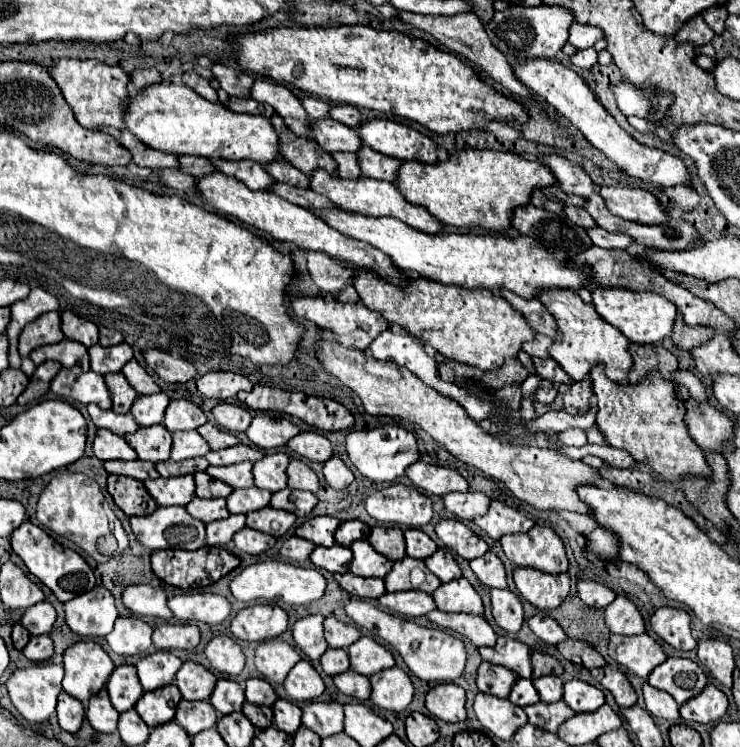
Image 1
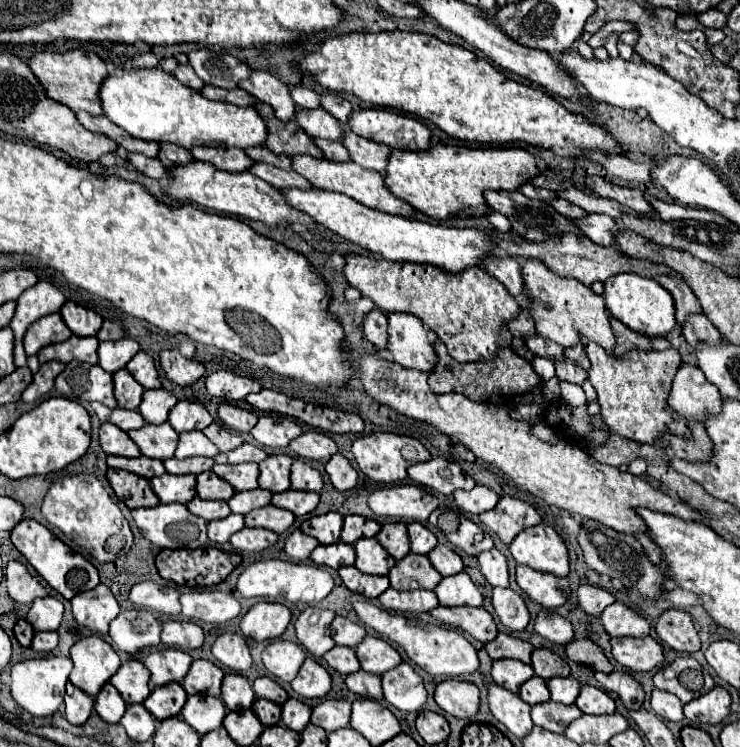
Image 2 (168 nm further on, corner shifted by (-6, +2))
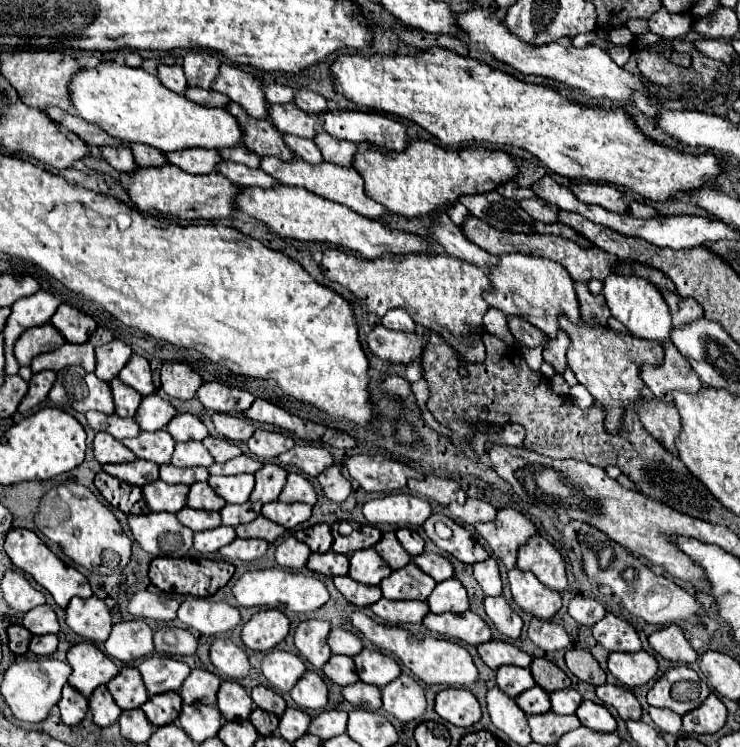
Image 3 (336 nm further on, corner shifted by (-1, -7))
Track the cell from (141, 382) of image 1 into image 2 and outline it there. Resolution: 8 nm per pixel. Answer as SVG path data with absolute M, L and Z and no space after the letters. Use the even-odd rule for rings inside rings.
M144 351L136 353L136 357L132 357L132 361L126 365L126 369L134 375L134 379L144 389L160 389L162 387L162 383L158 379L158 373L156 373L156 367L154 367L154 361Z

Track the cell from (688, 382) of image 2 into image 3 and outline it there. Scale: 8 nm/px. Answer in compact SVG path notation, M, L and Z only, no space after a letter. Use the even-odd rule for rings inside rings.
M665 340L661 346L665 350L663 362L659 366L643 366L643 370L639 370L639 376L655 398L673 404L671 390L695 394L701 382L699 376L691 370L689 362L679 354L679 350L675 350L671 340Z

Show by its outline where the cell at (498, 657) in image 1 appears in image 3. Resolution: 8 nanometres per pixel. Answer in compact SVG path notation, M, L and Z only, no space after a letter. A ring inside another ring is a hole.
M503 640L483 642L477 646L477 650L479 650L481 660L493 670L497 670L503 664L515 664L521 668L529 668L529 664L531 664L531 658L523 650L515 648L509 642L503 642Z

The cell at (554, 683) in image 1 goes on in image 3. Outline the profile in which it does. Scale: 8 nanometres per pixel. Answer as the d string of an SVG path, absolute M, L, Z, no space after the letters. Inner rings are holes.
M573 688L569 690L559 690L551 694L551 704L553 704L553 712L555 714L575 714L575 710L579 708L579 704L583 702L581 694Z

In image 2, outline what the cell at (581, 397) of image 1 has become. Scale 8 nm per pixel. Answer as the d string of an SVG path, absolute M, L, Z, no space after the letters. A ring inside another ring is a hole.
M576 345L572 349L566 349L564 355L566 355L566 361L562 363L556 361L558 379L582 385L588 379L588 369L590 369L590 361L588 361L588 355L584 353L584 347Z

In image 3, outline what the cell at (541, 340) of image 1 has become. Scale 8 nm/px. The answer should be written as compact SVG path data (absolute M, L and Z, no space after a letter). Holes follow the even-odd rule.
M497 308L487 310L487 314L483 314L483 326L485 326L485 330L487 330L489 334L499 336L499 338L501 338L503 342L507 342L509 346L515 342L513 334L511 334L509 328L507 328L507 318L505 318L505 314L503 314L501 310L497 310Z

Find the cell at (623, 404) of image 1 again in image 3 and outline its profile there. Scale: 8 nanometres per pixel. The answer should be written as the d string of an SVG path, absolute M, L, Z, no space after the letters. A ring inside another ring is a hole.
M559 314L559 326L567 332L567 336L571 338L571 346L567 350L567 362L571 366L571 370L575 372L579 384L583 384L589 394L595 398L597 404L605 406L607 408L607 418L605 418L605 426L609 432L617 434L619 428L621 428L621 416L623 416L623 408L625 406L633 406L635 400L639 400L643 394L643 380L639 378L639 366L649 362L649 364L659 364L663 360L663 348L659 342L651 342L651 340L645 340L645 338L635 338L633 334L619 334L615 330L611 330L607 326L607 330L599 330L599 326L591 326L587 322L579 322L579 324L573 324L569 318L563 318L563 314Z

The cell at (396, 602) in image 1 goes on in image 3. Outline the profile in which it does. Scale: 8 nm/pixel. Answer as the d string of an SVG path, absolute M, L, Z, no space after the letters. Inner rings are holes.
M381 598L371 606L371 610L389 624L407 624L407 622L421 622L429 614L429 604L421 600L393 602Z

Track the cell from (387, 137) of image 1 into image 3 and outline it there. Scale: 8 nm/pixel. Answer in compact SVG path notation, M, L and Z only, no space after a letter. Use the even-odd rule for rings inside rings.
M327 110L327 114L317 114L317 122L325 132L329 132L335 138L349 140L349 142L369 142L375 146L383 146L387 150L401 152L407 148L407 134L405 126L389 116L377 114L377 112L365 112L365 110Z

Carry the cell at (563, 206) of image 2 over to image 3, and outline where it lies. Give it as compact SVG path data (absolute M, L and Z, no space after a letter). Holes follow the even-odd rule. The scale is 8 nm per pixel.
M529 198L529 200L521 200L519 206L533 218L539 222L557 222L557 206L551 206L549 202L543 202L541 198Z

